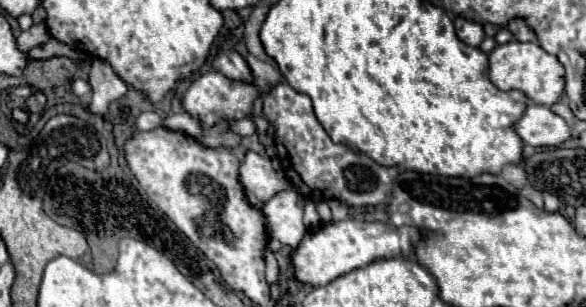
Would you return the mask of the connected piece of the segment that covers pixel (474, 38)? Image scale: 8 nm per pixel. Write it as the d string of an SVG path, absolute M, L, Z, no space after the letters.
M458 17L454 21L454 25L456 25L458 39L462 39L466 45L480 47L480 43L484 41L484 29L482 29L480 23L474 23L474 21L468 21L464 17Z

